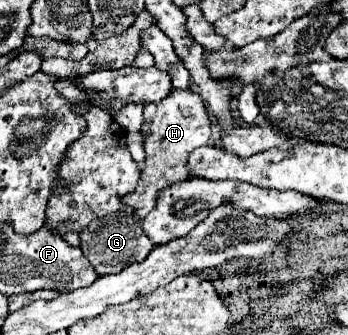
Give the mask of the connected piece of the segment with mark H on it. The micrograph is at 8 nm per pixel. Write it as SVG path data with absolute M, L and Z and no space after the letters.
M173 89L161 103L149 103L143 111L143 149L145 149L145 165L141 167L141 179L135 191L121 197L121 203L133 207L135 215L141 219L157 205L159 191L177 183L191 179L191 171L187 169L189 153L195 147L207 145L211 137L211 121L205 111L205 103L197 93Z

